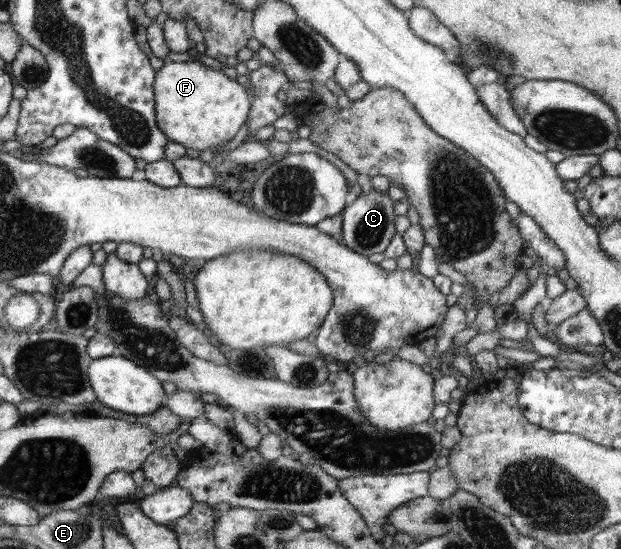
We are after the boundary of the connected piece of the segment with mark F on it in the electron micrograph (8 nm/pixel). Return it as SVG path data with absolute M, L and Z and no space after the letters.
M198 60L190 62L172 62L167 61L158 72L156 72L156 113L158 114L159 128L163 130L167 140L178 142L185 148L192 150L206 150L221 146L224 142L232 140L242 124L248 120L250 112L250 94L234 80L222 74L222 70L210 70Z

